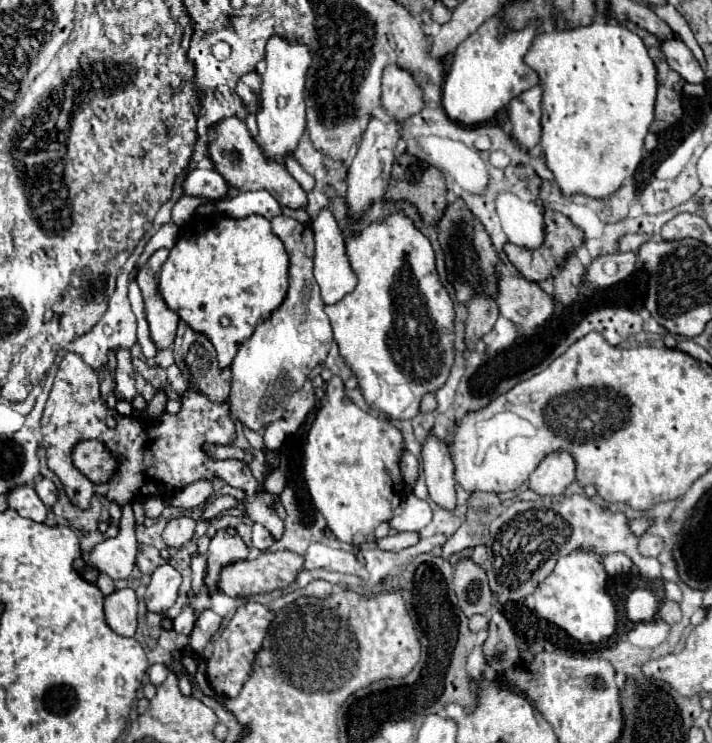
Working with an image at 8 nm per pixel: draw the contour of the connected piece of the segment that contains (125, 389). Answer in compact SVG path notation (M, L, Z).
M121 348L117 352L117 370L115 370L115 398L133 402L137 390L135 390L135 372L131 364L131 354L129 350Z

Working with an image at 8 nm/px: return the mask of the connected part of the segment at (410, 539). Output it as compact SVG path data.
M399 532L395 536L387 536L387 538L381 538L377 540L379 542L379 548L381 550L391 550L391 552L399 552L403 548L409 548L409 546L415 546L419 542L419 534L415 532Z

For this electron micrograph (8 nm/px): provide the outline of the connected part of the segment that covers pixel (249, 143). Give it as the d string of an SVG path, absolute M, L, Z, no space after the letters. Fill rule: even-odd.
M227 118L215 126L215 140L209 144L209 154L213 166L221 172L221 176L229 182L229 186L239 190L267 190L273 198L287 208L307 208L307 194L299 186L299 182L285 170L283 164L275 160L267 160L259 148L259 144L251 138L245 122L239 118Z

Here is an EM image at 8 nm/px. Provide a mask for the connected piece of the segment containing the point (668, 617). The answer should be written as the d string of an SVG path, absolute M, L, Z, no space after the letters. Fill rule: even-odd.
M665 600L663 606L659 608L659 616L661 616L667 624L673 626L673 624L677 624L677 622L681 620L681 608L679 608L679 604Z

